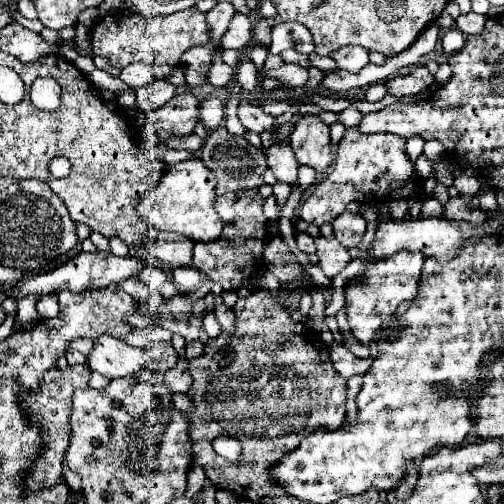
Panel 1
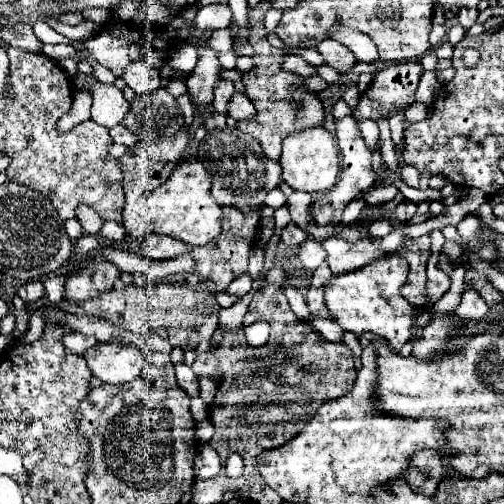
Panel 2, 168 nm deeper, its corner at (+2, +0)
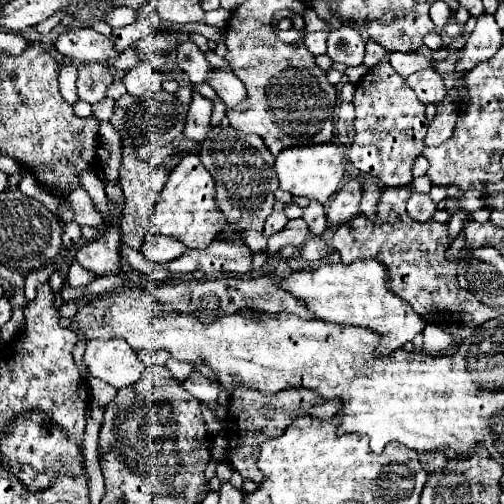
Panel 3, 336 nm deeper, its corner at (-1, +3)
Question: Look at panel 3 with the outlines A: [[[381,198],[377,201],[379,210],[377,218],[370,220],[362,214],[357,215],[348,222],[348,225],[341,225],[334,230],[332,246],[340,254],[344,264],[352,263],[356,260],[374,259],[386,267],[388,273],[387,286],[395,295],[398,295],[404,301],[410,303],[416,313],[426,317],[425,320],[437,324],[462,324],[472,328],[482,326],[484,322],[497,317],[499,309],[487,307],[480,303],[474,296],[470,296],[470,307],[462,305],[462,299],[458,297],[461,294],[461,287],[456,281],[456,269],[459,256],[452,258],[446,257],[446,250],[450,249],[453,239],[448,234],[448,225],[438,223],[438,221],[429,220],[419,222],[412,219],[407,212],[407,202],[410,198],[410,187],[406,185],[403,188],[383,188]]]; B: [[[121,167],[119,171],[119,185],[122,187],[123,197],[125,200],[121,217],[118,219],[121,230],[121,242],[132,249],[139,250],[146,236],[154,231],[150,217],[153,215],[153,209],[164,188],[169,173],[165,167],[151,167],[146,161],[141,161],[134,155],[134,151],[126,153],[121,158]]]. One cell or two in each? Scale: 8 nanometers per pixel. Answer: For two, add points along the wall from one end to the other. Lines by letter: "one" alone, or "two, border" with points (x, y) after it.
A: one
B: one

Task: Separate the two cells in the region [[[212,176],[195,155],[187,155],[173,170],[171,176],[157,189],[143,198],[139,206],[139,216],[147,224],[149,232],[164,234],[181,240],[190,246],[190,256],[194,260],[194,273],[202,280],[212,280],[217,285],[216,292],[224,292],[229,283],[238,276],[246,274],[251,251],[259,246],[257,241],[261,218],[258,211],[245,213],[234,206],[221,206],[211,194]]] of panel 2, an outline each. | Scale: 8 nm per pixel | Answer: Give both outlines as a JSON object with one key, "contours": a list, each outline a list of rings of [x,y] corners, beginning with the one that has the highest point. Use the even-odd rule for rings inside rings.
{"contours":[[[[187,155],[165,183],[143,198],[139,216],[149,232],[171,236],[190,247],[203,247],[215,240],[222,230],[222,206],[215,202],[211,185],[211,173],[195,155]]],[[[223,206],[222,230],[219,236],[203,247],[190,247],[189,253],[194,260],[193,272],[200,275],[202,280],[212,280],[217,285],[216,292],[224,292],[233,279],[248,272],[249,255],[254,248],[259,246],[257,237],[260,220],[258,211],[245,213],[234,206]]]]}

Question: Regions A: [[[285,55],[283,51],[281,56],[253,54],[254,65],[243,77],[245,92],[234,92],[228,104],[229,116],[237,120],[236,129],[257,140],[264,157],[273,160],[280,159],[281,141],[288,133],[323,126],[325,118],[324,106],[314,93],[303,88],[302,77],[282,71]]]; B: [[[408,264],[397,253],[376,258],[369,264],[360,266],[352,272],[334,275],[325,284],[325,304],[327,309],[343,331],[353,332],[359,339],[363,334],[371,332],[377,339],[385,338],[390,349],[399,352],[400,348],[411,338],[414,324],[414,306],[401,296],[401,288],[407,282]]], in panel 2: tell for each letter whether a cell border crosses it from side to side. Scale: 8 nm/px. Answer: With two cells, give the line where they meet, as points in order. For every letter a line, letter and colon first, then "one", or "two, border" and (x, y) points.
A: two, border (244, 93), (253, 104), (255, 115), (237, 121)
B: one

